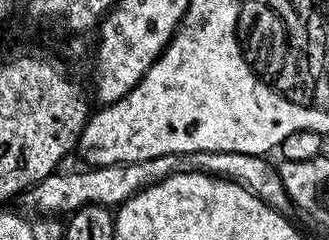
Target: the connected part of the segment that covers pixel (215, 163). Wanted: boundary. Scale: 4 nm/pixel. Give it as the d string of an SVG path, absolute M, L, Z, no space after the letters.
M175 152L142 162L115 164L105 168L88 166L74 174L58 174L54 171L42 178L42 182L38 182L33 188L26 189L22 194L22 200L29 208L29 213L64 218L77 212L82 206L91 204L101 204L115 210L130 198L134 198L134 194L138 194L146 186L165 180L176 172L208 172L212 176L221 176L223 180L232 180L235 184L240 184L276 212L291 213L292 201L288 199L286 186L282 186L279 167L275 163L272 165L268 159L267 155L255 156L237 152Z

